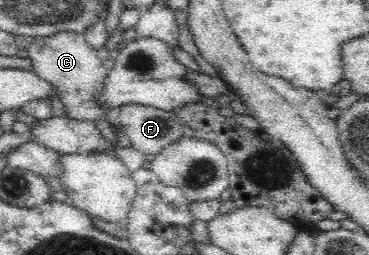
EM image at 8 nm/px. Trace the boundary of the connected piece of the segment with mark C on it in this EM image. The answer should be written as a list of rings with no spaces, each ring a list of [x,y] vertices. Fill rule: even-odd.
[[[63,31],[46,37],[34,37],[25,50],[28,51],[28,59],[34,66],[33,72],[56,87],[60,102],[66,109],[64,116],[96,122],[104,114],[104,108],[95,102],[95,97],[103,90],[109,72],[82,33]]]

